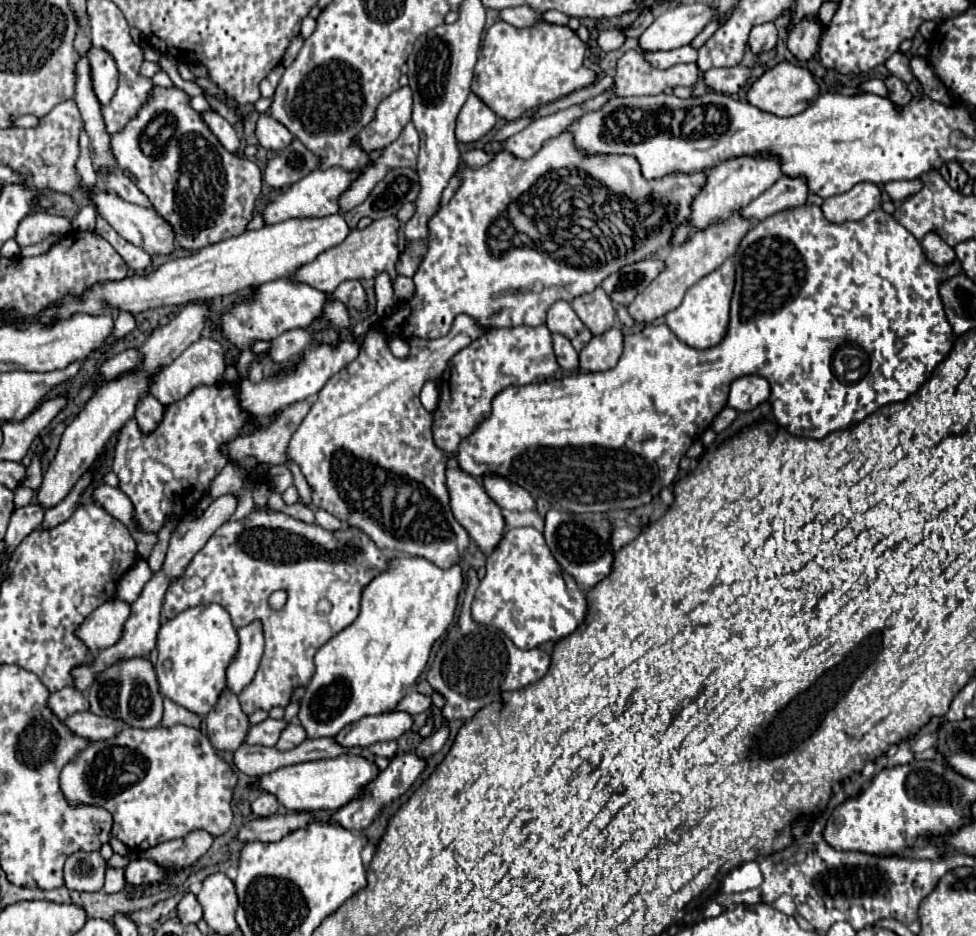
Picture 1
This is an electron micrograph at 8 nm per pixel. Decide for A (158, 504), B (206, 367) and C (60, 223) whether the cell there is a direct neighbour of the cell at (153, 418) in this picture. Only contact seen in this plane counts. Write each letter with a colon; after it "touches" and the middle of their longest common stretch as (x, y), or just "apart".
A: touches (154, 429)
B: touches (158, 400)
C: apart

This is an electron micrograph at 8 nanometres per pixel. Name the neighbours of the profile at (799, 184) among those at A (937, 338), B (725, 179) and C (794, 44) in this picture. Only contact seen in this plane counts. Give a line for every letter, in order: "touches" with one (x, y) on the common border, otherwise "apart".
A: touches (781, 211)
B: touches (762, 193)
C: apart

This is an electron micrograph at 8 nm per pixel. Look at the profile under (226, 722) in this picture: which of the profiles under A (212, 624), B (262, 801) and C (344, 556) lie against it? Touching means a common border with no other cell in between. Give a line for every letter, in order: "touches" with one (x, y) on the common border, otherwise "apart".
A: touches (216, 703)
B: apart
C: touches (241, 706)

